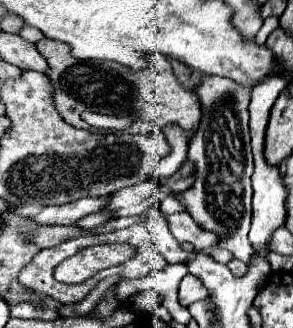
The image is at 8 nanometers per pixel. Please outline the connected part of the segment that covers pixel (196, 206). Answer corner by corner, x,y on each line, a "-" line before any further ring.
201,75
199,83
191,89
199,101
201,101
201,121
195,133
189,137
189,149
185,161
193,163
195,169
195,181
189,189
173,193
173,197
185,205
185,211
193,217
193,221
215,235
219,235
219,241
213,245
217,249
229,249
233,257
241,259
243,263
249,261
253,249
247,241
249,225
251,225
251,175
253,175
253,155
251,155
251,137
249,137
249,93
251,89
243,89
243,85
235,85
235,81
227,77
207,77

